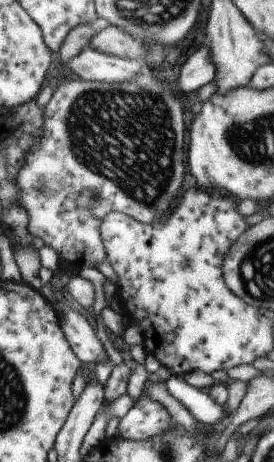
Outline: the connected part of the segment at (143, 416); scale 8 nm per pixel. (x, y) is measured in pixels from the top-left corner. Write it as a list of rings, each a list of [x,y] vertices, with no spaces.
[[[145,397],[138,398],[129,412],[118,422],[118,435],[126,441],[144,441],[153,435],[161,435],[163,431],[172,427],[170,416],[158,402]]]

